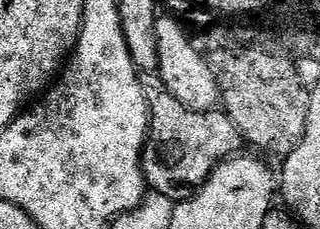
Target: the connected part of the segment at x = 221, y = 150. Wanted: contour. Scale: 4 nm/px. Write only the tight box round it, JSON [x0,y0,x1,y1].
[139,72,245,200]

